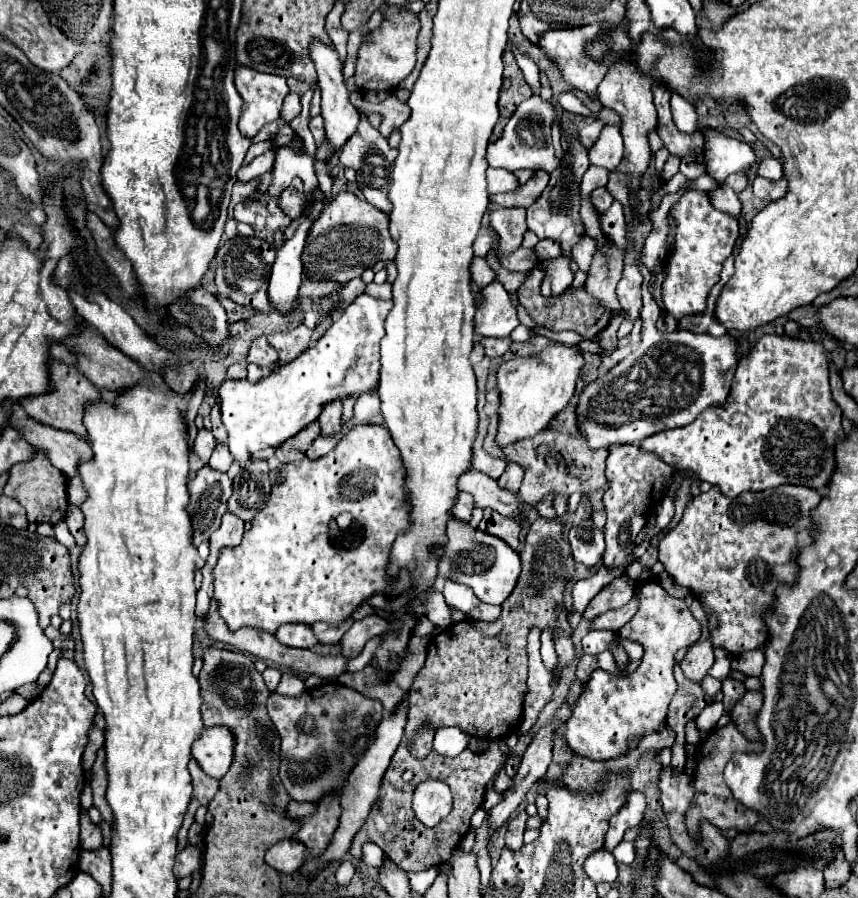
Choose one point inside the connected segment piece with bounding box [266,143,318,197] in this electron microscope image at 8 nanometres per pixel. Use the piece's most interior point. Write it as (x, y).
(288, 164)

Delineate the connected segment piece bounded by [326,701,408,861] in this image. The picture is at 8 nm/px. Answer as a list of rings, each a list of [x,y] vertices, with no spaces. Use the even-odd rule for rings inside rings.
[[[404,701],[400,705],[400,709],[396,711],[396,715],[390,715],[386,719],[382,719],[382,723],[378,725],[376,729],[376,737],[374,741],[370,743],[370,747],[364,751],[364,755],[358,757],[358,763],[354,765],[354,769],[350,771],[348,775],[348,783],[344,787],[344,793],[342,793],[342,817],[340,817],[340,827],[336,829],[334,833],[334,839],[326,851],[326,861],[338,861],[342,855],[348,853],[348,847],[356,835],[356,831],[362,827],[362,823],[366,821],[376,797],[378,797],[378,791],[380,791],[380,781],[382,781],[382,775],[384,771],[388,769],[390,765],[390,759],[398,747],[398,743],[402,741],[404,737],[404,725],[406,725],[406,709],[408,709],[408,701]]]

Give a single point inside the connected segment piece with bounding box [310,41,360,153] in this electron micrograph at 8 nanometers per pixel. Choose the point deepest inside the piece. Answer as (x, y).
(341, 119)

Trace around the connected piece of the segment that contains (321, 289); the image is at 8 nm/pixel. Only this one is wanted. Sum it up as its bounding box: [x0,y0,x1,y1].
[300,281,344,297]

